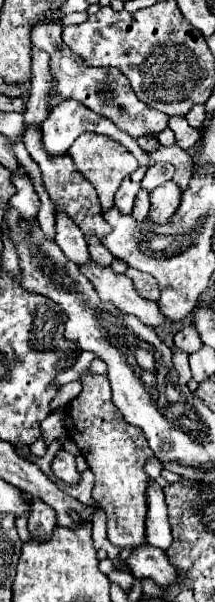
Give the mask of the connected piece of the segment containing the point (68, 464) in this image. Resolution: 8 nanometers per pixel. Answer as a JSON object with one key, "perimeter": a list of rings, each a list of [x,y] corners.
{"perimeter":[[[64,449],[58,451],[58,455],[56,455],[54,463],[52,463],[52,471],[66,485],[76,485],[80,481],[80,473],[76,471],[74,457],[70,453],[66,453]]]}

